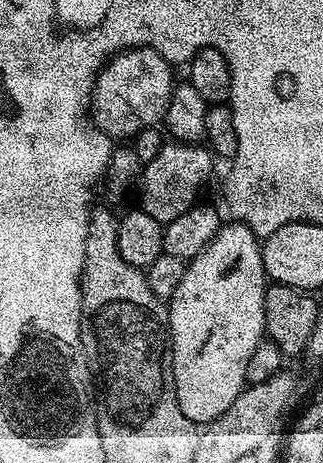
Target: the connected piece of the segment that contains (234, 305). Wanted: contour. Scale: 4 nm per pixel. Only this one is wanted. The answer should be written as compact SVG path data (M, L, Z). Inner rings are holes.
M231 221L228 224L228 227L227 224L220 226L217 237L213 237L213 241L209 241L209 245L196 259L192 259L187 263L185 277L181 277L181 285L177 285L177 293L173 293L173 297L169 301L171 360L173 361L173 377L175 378L177 401L181 405L181 413L185 413L185 417L189 417L194 423L200 425L213 422L217 417L221 417L221 413L225 413L225 409L229 409L229 405L233 405L233 401L242 393L247 383L245 365L253 354L253 349L257 349L257 345L264 342L265 339L265 293L269 286L269 280L265 273L265 265L263 264L261 239L260 236L254 235L244 223Z

